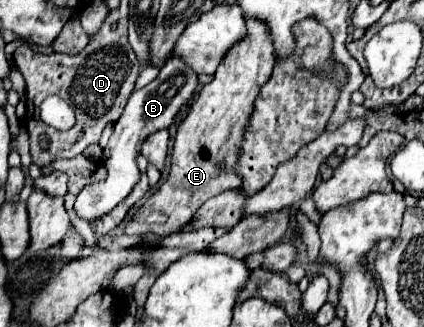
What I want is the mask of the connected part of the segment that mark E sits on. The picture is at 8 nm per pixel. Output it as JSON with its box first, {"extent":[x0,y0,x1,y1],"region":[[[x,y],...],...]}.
{"extent":[125,17,275,235],"region":[[[251,17],[247,19],[247,37],[239,41],[221,61],[215,77],[211,83],[207,83],[199,97],[193,101],[189,115],[183,119],[183,123],[177,129],[177,137],[173,143],[173,153],[171,153],[171,171],[167,179],[161,183],[159,189],[135,211],[133,219],[127,221],[125,225],[125,235],[143,235],[143,233],[155,233],[155,235],[171,235],[179,229],[183,229],[191,219],[195,217],[197,209],[209,199],[215,197],[227,189],[237,189],[241,185],[241,177],[235,171],[239,155],[241,155],[241,145],[245,141],[245,127],[249,125],[249,117],[253,113],[253,101],[257,99],[257,93],[261,91],[261,85],[271,77],[273,65],[275,65],[275,55],[273,55],[273,45],[267,27]]]}

